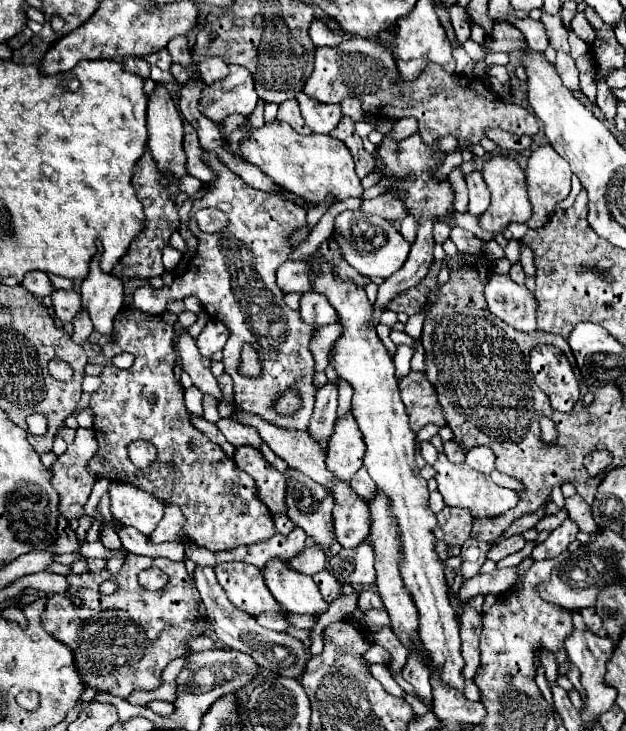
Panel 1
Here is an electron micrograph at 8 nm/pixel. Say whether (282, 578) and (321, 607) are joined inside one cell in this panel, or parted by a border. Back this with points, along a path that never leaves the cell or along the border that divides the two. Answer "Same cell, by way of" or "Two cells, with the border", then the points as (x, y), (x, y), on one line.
Same cell, by way of (299, 594)

